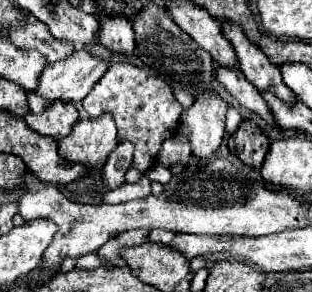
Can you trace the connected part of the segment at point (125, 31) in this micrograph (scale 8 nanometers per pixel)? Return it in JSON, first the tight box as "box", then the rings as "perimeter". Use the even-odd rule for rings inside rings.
{"box":[101,19,135,57],"perimeter":[[[101,19],[101,39],[111,53],[123,53],[127,57],[135,55],[135,33],[125,19]]]}

